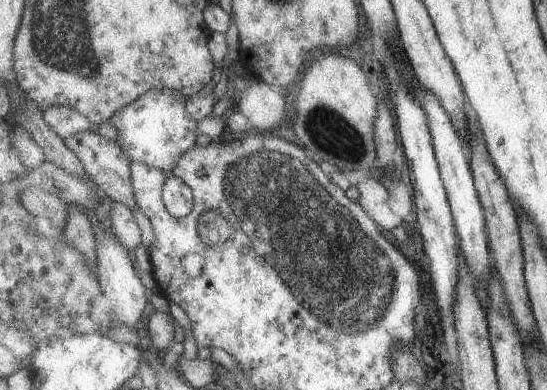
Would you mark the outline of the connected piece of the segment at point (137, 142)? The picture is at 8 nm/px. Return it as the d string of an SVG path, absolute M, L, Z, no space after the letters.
M152 89L124 109L114 113L110 124L116 128L115 141L124 149L133 163L138 161L149 167L172 172L187 150L196 145L199 121L189 112L188 98L180 91L172 89Z

